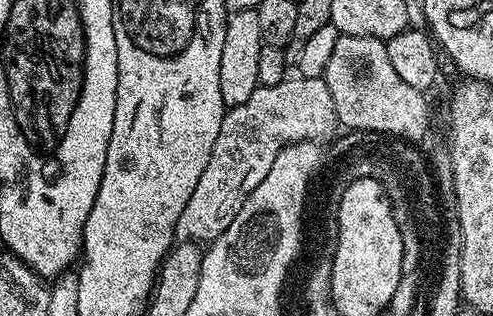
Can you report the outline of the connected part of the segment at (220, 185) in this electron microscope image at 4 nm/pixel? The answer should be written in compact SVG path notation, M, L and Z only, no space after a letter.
M287 76L280 84L259 86L244 104L231 106L226 111L220 136L212 144L212 156L208 168L196 180L180 220L176 220L175 239L209 244L222 235L224 228L236 220L236 212L244 200L268 176L272 160L292 142L313 142L322 140L325 134L333 135L338 122L332 92L328 92L325 77L303 78Z

